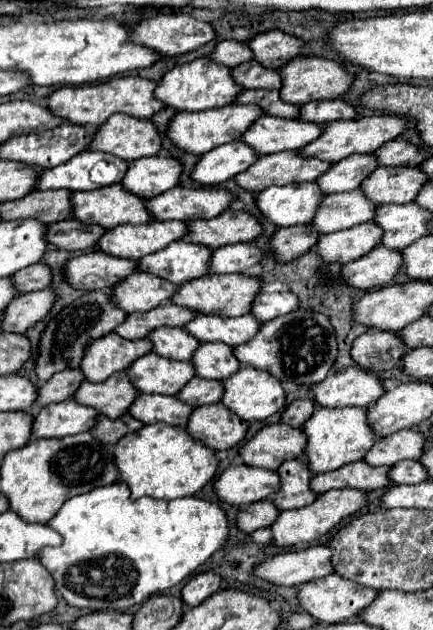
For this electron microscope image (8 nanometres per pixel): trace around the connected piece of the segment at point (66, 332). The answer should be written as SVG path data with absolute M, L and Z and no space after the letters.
M93 291L83 293L77 301L63 307L61 313L57 313L47 327L41 333L39 339L39 355L35 359L35 375L39 381L47 381L53 373L59 373L63 369L75 369L79 367L79 361L83 357L83 351L93 343L95 339L101 339L103 335L111 333L117 325L125 321L127 313L117 309L105 291Z

